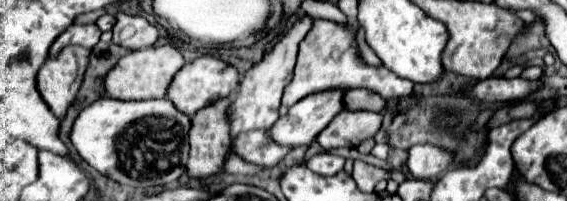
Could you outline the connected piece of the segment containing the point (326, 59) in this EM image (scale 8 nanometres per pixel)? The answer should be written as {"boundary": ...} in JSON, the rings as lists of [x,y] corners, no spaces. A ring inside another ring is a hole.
{"boundary":[[[315,20],[309,34],[299,44],[299,58],[295,66],[295,76],[291,84],[283,92],[283,106],[293,106],[299,100],[303,100],[309,94],[327,90],[327,88],[367,88],[371,92],[381,94],[385,100],[407,96],[413,92],[413,82],[403,80],[397,74],[393,74],[389,68],[373,68],[365,64],[357,54],[357,42],[355,42],[355,28],[353,26],[341,26],[331,20]]]}

